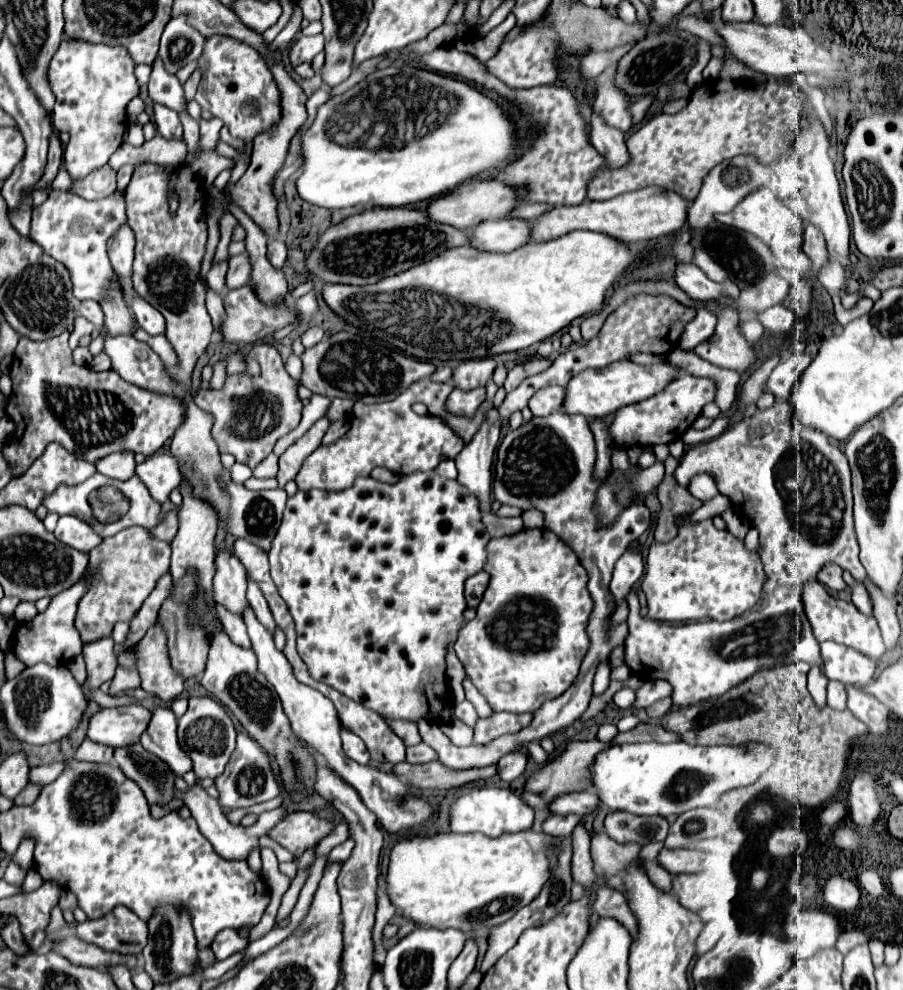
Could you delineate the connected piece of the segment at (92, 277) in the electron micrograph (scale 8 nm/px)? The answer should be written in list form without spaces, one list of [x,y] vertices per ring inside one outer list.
[[[51,190],[49,198],[33,208],[31,220],[31,240],[37,242],[45,254],[63,262],[73,276],[73,294],[77,300],[97,300],[103,302],[109,296],[113,268],[107,258],[107,240],[127,222],[125,198],[115,192],[103,200],[83,200],[73,192]]]

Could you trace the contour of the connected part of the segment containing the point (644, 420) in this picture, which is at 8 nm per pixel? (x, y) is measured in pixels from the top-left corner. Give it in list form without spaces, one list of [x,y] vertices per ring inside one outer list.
[[[685,374],[677,380],[673,380],[669,384],[669,388],[665,388],[665,392],[661,392],[649,400],[619,408],[611,422],[611,436],[613,436],[615,446],[619,446],[619,448],[649,446],[649,444],[655,446],[655,444],[669,444],[669,442],[681,438],[685,434],[685,430],[701,414],[703,406],[715,400],[715,392],[717,392],[715,380]]]

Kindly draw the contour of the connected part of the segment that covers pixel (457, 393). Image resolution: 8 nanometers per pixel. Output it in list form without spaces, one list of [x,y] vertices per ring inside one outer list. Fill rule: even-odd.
[[[453,388],[453,392],[449,394],[445,405],[449,412],[473,416],[483,400],[485,400],[485,388],[477,388],[477,390]]]

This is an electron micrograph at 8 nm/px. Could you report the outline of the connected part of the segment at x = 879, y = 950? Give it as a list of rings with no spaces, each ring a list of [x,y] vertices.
[[[871,940],[869,942],[869,950],[871,950],[871,956],[873,956],[873,964],[875,966],[881,966],[883,964],[883,948],[885,948],[885,944],[881,940]]]

